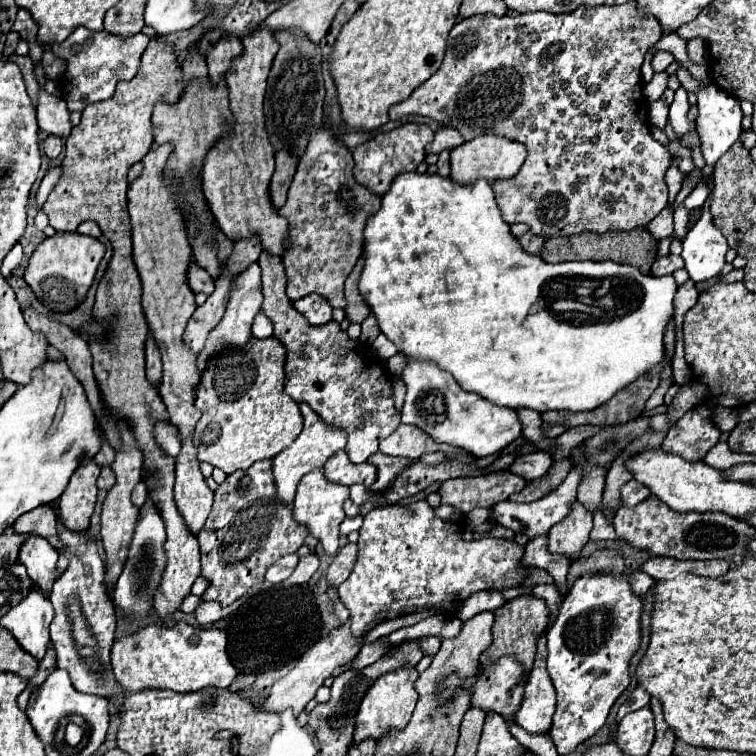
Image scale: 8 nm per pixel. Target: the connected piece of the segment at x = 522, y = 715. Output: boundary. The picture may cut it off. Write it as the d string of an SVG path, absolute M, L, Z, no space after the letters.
M543 633L537 639L537 655L525 687L525 699L517 715L517 725L521 725L529 733L547 733L551 727L555 705L557 695L547 673L547 637Z

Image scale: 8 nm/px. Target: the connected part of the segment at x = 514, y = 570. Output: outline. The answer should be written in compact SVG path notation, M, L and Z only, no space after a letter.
M415 501L409 505L391 505L391 507L377 507L365 515L363 527L359 529L359 555L355 569L347 581L339 585L339 597L343 605L351 611L351 631L355 637L363 635L365 627L379 615L385 613L387 619L397 617L405 609L415 613L421 607L433 607L437 615L455 615L461 603L477 591L485 589L511 589L519 587L523 579L529 575L531 567L521 565L525 555L525 547L517 545L511 539L495 539L485 537L481 545L473 545L463 541L461 527L457 523L441 521L427 501Z

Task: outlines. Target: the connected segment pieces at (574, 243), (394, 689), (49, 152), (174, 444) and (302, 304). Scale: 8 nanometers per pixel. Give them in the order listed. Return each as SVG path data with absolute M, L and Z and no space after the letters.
M637 227L633 231L617 231L617 233L579 233L571 237L551 237L547 239L547 245L543 249L543 259L547 263L561 263L561 261L615 261L615 263L627 263L635 265L641 273L649 273L651 265L657 257L657 245L659 241L645 229Z
M399 667L395 671L389 671L389 673L383 673L379 677L379 681L375 681L367 693L363 695L361 703L359 703L359 709L357 709L357 717L355 717L355 743L367 739L367 737L373 737L373 739L379 739L383 737L385 733L389 733L391 729L403 729L409 719L411 719L411 713L417 705L417 691L415 691L415 681L417 681L419 673L415 667Z
M47 137L47 139L43 141L43 151L45 151L45 155L47 155L49 159L55 159L55 157L59 157L59 153L63 151L63 141L61 141L59 137Z
M165 423L155 425L155 439L163 447L163 451L167 451L169 457L179 455L181 441L179 441L179 431L175 425L165 425Z
M307 295L293 303L295 309L311 323L311 325L325 325L331 321L331 305L319 295Z

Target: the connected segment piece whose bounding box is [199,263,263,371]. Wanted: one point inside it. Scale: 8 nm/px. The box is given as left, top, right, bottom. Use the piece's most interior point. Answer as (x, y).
(246, 297)

